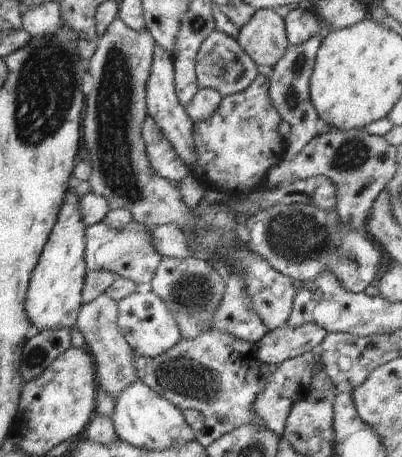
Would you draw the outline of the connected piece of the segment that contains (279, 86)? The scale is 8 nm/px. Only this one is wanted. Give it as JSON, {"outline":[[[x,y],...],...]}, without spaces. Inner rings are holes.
{"outline":[[[318,32],[300,46],[289,46],[284,56],[273,68],[269,79],[269,99],[281,116],[281,120],[291,126],[291,136],[286,139],[284,159],[293,159],[317,134],[320,119],[310,98],[309,80],[323,34]]]}

